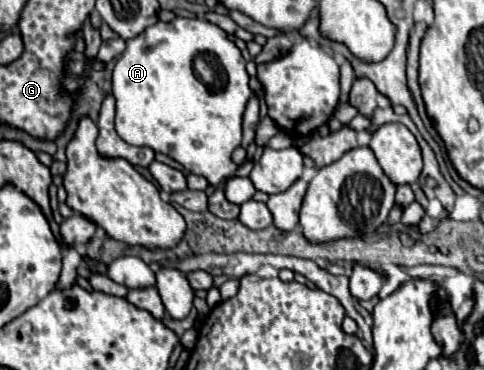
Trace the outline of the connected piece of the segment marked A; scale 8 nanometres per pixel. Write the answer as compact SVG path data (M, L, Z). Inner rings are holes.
M176 17L174 21L158 21L156 25L144 29L140 35L126 41L126 51L114 65L112 71L112 95L116 97L116 131L118 135L136 147L150 147L160 151L174 161L178 161L186 171L202 175L210 185L220 185L226 177L234 175L238 165L232 163L232 151L242 141L242 113L252 95L248 87L246 61L242 59L240 49L226 37L226 33L206 21L206 19L188 19ZM210 53L218 59L226 81L222 89L206 85L194 71L194 57Z

